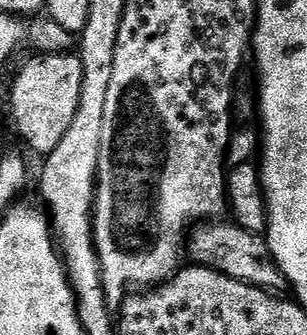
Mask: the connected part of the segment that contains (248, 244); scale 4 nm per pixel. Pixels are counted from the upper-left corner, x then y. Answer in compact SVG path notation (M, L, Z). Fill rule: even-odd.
M198 222L187 233L187 256L194 265L214 268L239 282L247 282L256 288L277 290L286 287L285 276L273 261L269 241L260 232L243 230L235 222Z

